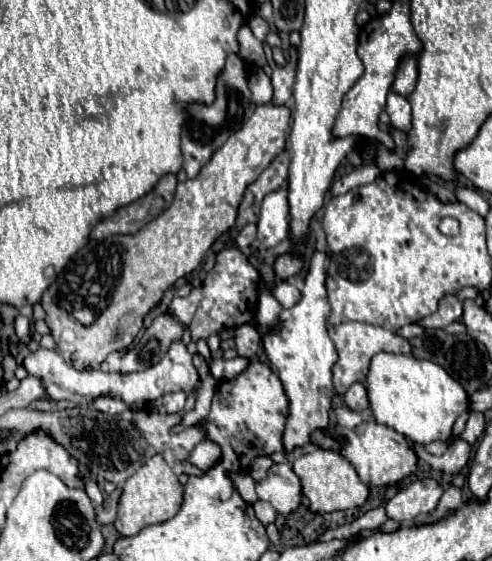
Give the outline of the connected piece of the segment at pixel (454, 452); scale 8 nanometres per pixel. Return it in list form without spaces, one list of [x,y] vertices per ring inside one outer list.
[[[456,439],[454,443],[450,443],[448,451],[444,455],[440,455],[440,457],[426,453],[424,449],[416,447],[414,443],[412,443],[412,449],[416,449],[418,457],[422,461],[426,461],[432,469],[438,469],[438,471],[444,471],[444,473],[450,473],[450,475],[454,475],[462,467],[466,467],[466,463],[470,459],[470,451],[472,451],[472,447],[464,439]]]

